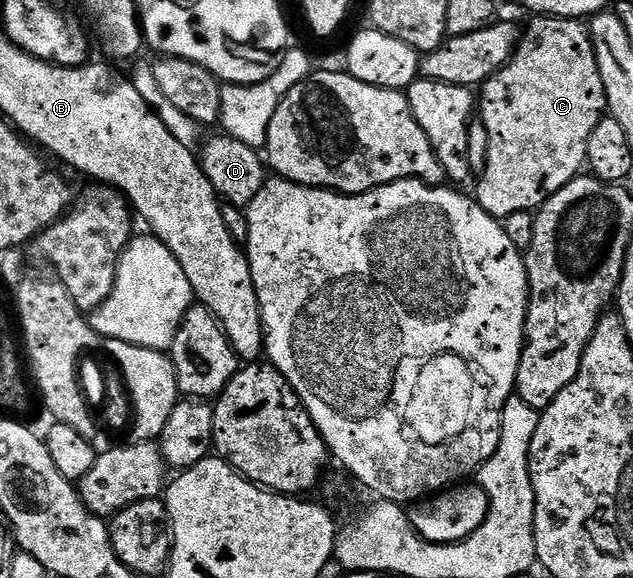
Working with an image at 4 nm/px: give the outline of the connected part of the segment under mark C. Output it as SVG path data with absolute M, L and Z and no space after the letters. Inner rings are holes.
M532 16L522 30L515 54L508 59L505 67L501 67L489 80L483 82L481 92L483 92L483 97L481 93L477 101L477 113L483 119L485 130L488 132L488 159L481 180L478 182L480 185L473 190L473 196L489 216L500 219L514 213L531 213L538 210L539 206L544 205L552 195L561 191L561 187L565 187L574 177L580 176L584 172L587 163L589 135L593 135L593 127L597 127L597 123L601 123L601 119L607 113L605 83L601 83L601 75L591 42L590 28L582 20L573 17Z

